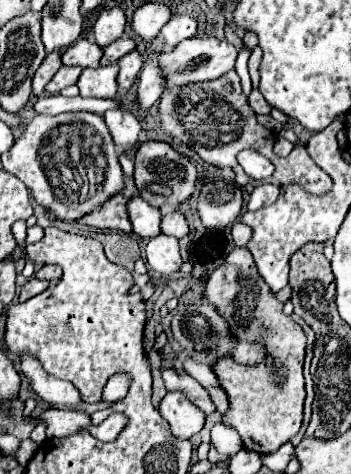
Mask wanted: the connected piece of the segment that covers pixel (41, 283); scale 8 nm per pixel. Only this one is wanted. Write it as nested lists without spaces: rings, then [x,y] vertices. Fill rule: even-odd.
[[[32,276],[32,278],[26,282],[26,286],[22,288],[22,292],[20,292],[18,300],[20,300],[20,302],[24,302],[24,300],[30,300],[32,296],[36,296],[36,294],[44,292],[46,288],[48,288],[48,280],[38,280],[36,276]]]

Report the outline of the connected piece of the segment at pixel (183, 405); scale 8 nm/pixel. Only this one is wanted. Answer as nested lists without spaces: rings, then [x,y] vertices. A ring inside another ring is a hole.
[[[168,392],[162,398],[158,412],[170,424],[172,434],[180,440],[198,434],[206,420],[204,412],[196,408],[186,396],[182,396],[182,392]]]

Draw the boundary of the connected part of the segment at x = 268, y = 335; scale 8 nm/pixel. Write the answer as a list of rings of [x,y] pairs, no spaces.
[[[246,246],[234,248],[226,256],[226,260],[210,274],[204,290],[204,302],[210,302],[222,310],[238,338],[256,340],[264,332],[268,356],[262,364],[242,366],[230,358],[222,358],[216,362],[214,372],[220,380],[220,386],[230,398],[230,410],[222,416],[222,424],[238,430],[246,450],[258,454],[276,452],[300,430],[302,424],[302,410],[306,398],[302,376],[306,334],[300,324],[292,320],[292,316],[284,316],[284,304],[276,300],[276,296],[270,292],[262,276],[258,274],[252,254]]]

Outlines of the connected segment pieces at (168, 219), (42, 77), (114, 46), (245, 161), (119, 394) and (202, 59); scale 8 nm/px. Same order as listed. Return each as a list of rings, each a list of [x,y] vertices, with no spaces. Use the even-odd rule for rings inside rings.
[[[174,210],[162,218],[162,232],[168,236],[184,238],[184,236],[188,236],[188,222],[178,210]]]
[[[54,50],[54,52],[46,54],[44,62],[40,64],[40,68],[38,68],[38,72],[34,74],[34,80],[32,80],[32,92],[34,92],[36,96],[40,96],[40,94],[44,92],[44,86],[52,80],[52,76],[60,70],[60,66],[62,66],[60,52]]]
[[[120,38],[116,42],[112,42],[110,46],[104,48],[104,56],[100,60],[100,66],[108,66],[108,64],[114,64],[118,62],[124,54],[132,52],[136,48],[136,42],[132,38]]]
[[[244,150],[244,152],[238,156],[238,162],[240,162],[240,166],[244,168],[244,172],[246,172],[250,178],[256,178],[256,180],[270,178],[272,172],[274,172],[272,162],[270,162],[268,158],[264,158],[262,154],[252,152],[252,150]]]
[[[114,374],[108,384],[104,386],[104,392],[102,392],[102,400],[104,402],[116,402],[116,400],[122,400],[126,394],[128,394],[128,388],[130,388],[130,374]]]
[[[192,36],[184,42],[180,42],[172,52],[162,52],[156,56],[156,64],[162,70],[162,76],[166,80],[164,90],[172,90],[172,88],[180,88],[184,84],[194,84],[194,82],[202,82],[202,80],[216,80],[224,74],[228,74],[234,68],[236,62],[236,48],[226,42],[226,40],[218,40],[212,36]]]

